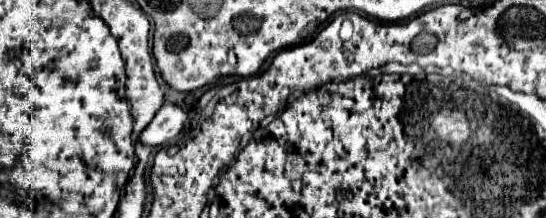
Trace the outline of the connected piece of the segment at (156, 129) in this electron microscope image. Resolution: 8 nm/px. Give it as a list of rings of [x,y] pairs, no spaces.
[[[163,104],[159,112],[155,114],[155,118],[151,120],[151,124],[147,126],[147,130],[141,132],[139,142],[151,148],[165,146],[169,140],[173,140],[183,130],[185,120],[187,120],[185,110],[181,110],[175,104]]]

